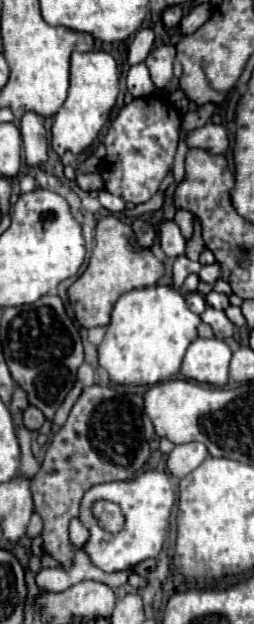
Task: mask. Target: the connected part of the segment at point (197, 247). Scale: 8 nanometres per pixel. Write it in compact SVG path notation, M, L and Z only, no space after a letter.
M195 217L193 236L186 244L186 256L192 261L198 261L200 254L205 249L201 230L200 221Z

